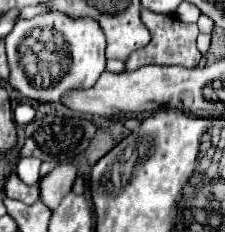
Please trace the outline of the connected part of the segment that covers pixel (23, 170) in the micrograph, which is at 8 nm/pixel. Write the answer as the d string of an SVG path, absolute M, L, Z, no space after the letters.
M24 157L24 159L18 161L16 173L18 173L18 177L20 177L24 183L34 185L34 183L40 179L40 173L38 173L38 171L40 171L40 165L42 165L40 159L36 159L36 157Z

